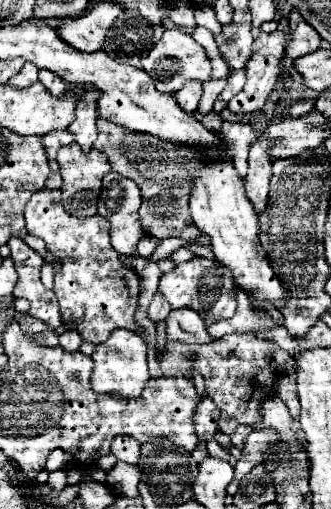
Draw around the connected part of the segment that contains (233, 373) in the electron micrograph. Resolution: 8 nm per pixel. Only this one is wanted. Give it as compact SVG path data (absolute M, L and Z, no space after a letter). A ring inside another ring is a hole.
M252 332L228 334L210 344L178 344L168 340L168 352L158 354L162 374L176 376L186 370L198 370L206 380L206 396L210 396L220 408L218 428L224 434L232 434L238 424L256 428L260 422L260 402L274 394L276 370L272 368L270 348L276 346L268 340L258 340ZM194 356L194 358L190 358Z

